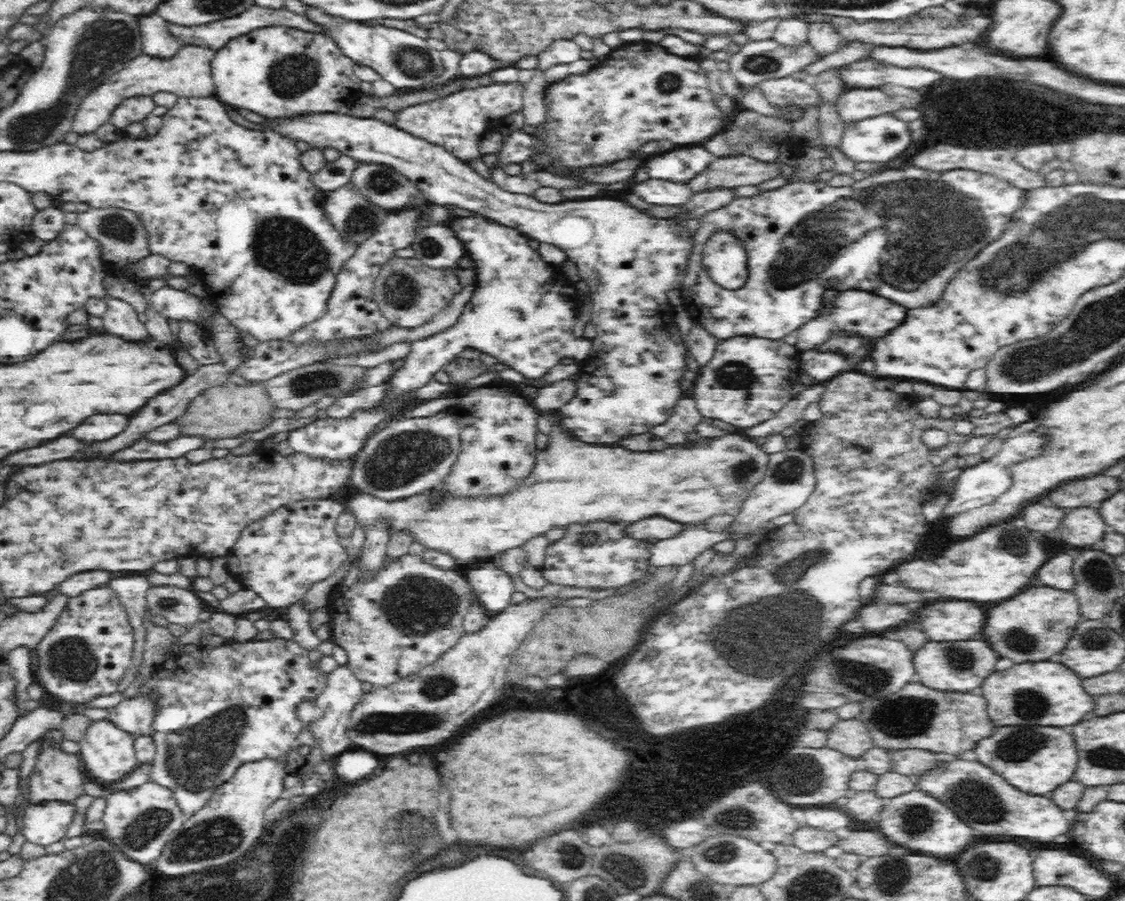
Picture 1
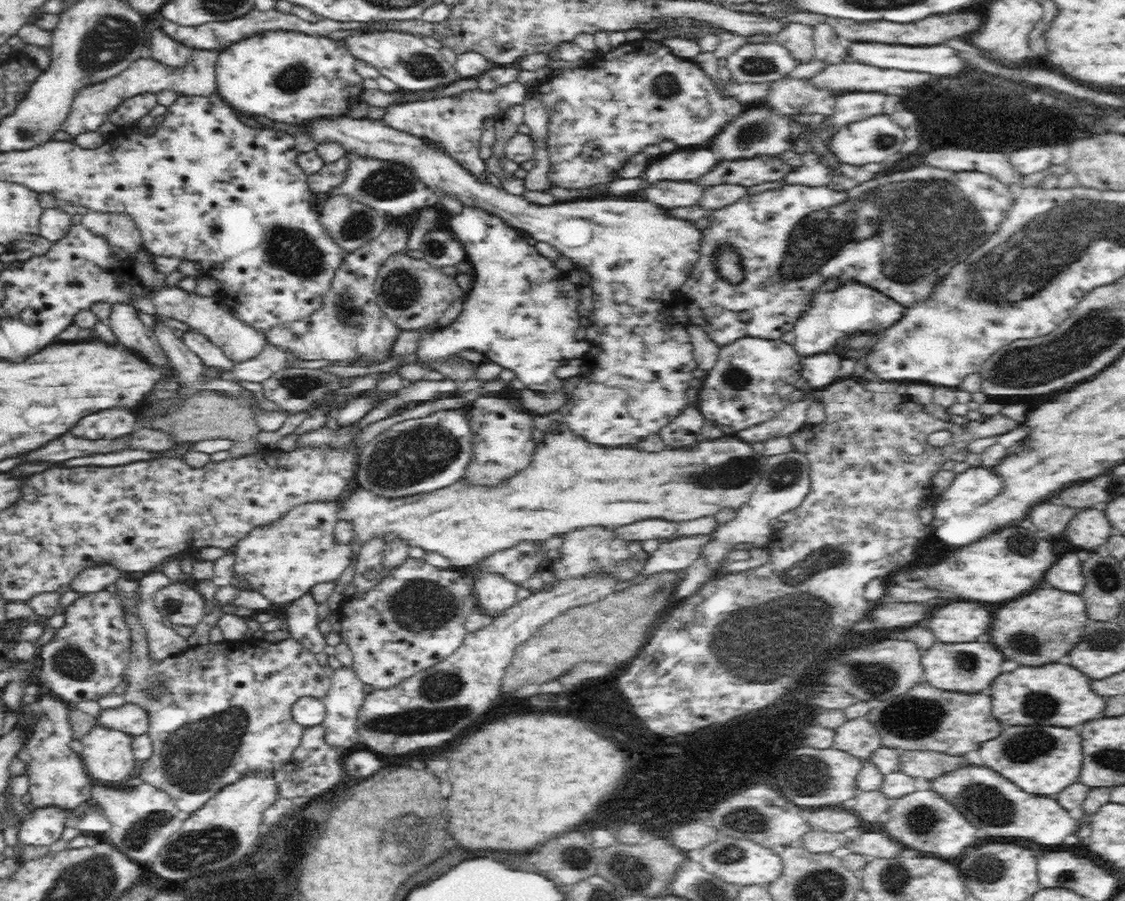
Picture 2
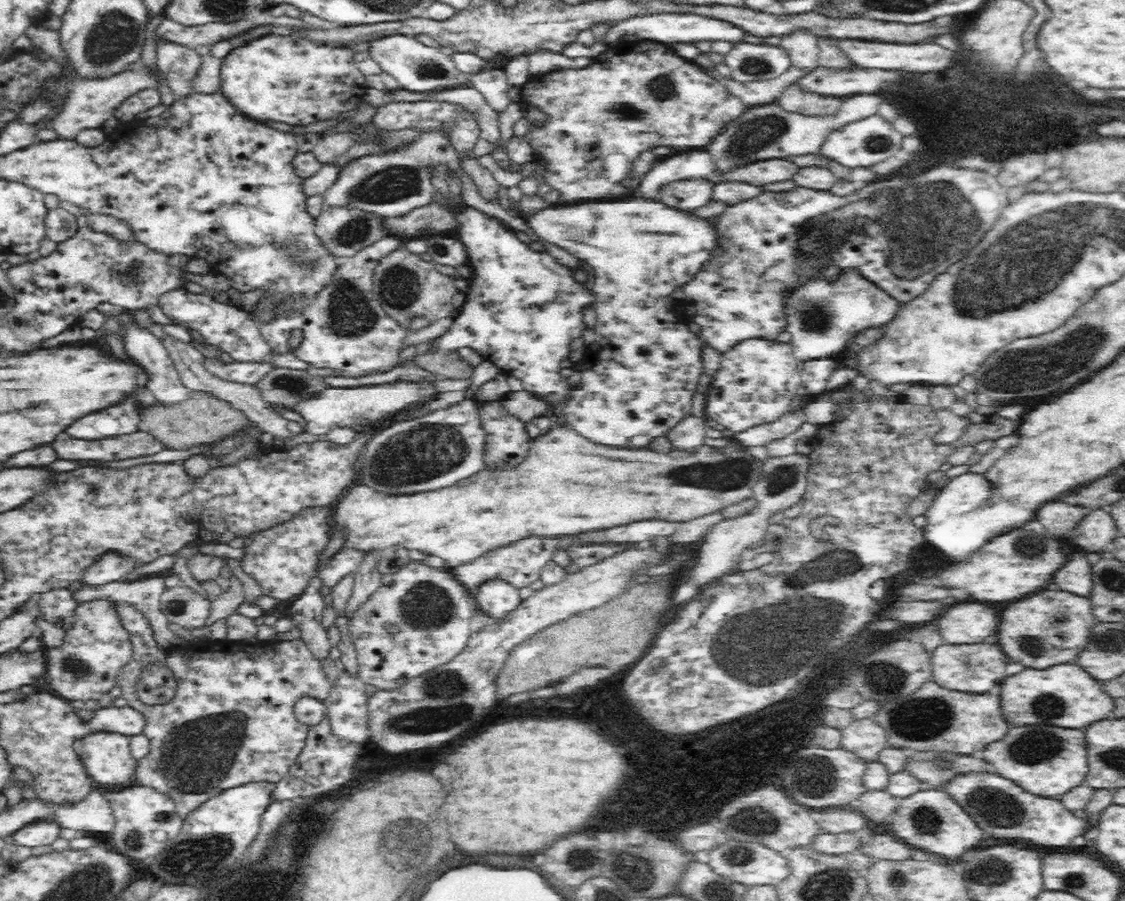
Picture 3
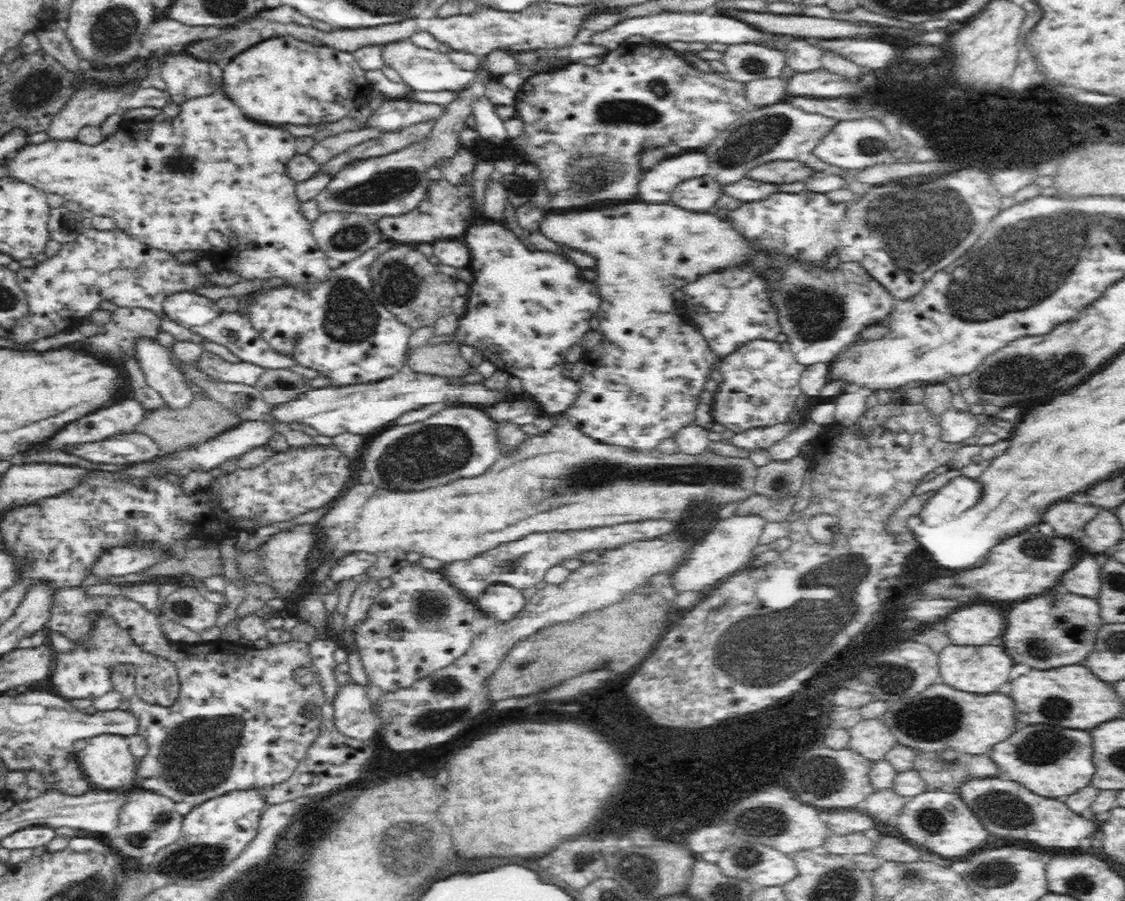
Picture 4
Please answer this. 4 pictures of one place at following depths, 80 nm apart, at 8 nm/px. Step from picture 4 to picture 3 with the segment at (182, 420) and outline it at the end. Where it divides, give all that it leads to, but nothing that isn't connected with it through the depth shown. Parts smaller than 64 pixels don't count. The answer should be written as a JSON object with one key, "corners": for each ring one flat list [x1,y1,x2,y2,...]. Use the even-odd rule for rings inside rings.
{"corners":[[193,391,191,397,180,404,146,408,142,412,142,424,138,424,138,430,152,434,160,444,164,444,166,450,186,450,198,444,224,440,250,425,254,424,245,414,234,410,227,402,212,397,208,392]]}

